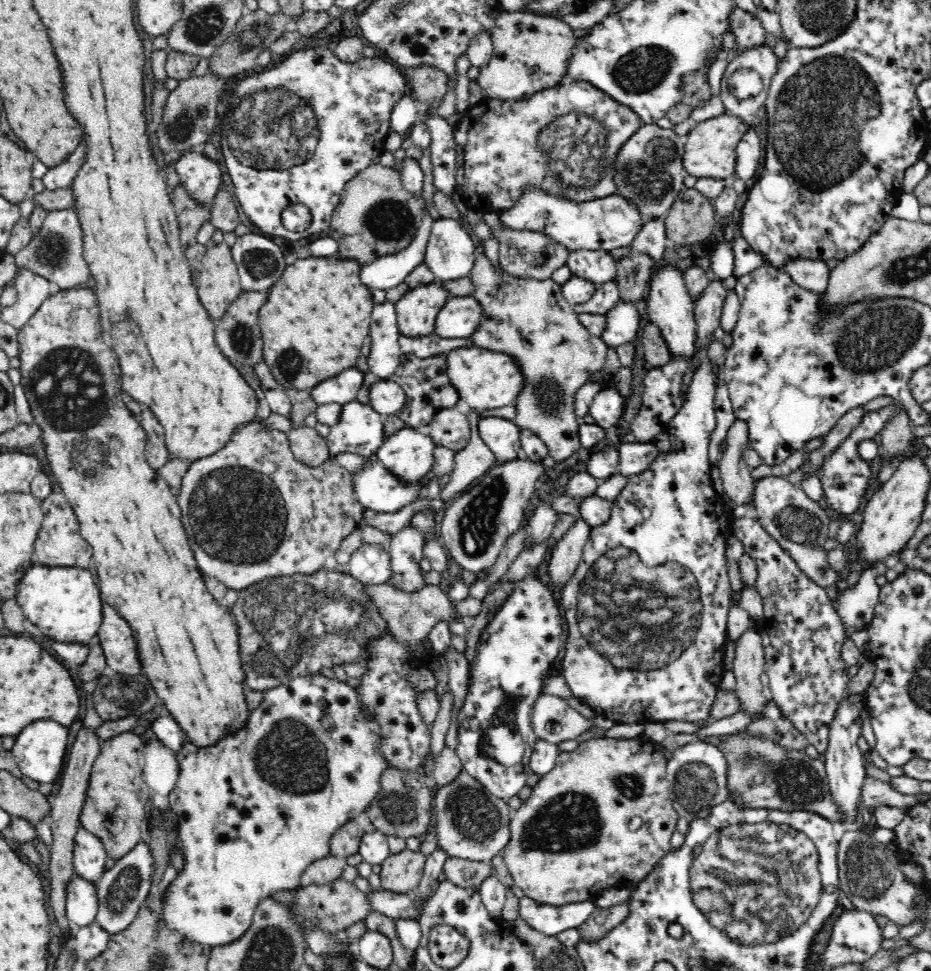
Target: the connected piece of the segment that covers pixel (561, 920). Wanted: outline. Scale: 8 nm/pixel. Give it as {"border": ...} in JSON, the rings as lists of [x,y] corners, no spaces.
{"border":[[[523,897],[520,899],[519,917],[545,936],[558,936],[566,930],[578,929],[597,908],[593,901],[550,906]]]}

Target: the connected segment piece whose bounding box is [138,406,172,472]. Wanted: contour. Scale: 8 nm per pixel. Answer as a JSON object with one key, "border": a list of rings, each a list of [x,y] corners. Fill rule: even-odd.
{"border":[[[148,406],[142,407],[138,422],[144,428],[147,436],[145,458],[150,467],[158,472],[166,462],[172,459],[166,447],[164,428]]]}

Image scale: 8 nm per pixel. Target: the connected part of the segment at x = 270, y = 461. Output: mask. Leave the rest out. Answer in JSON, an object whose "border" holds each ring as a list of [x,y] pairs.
{"border":[[[257,419],[250,424],[240,426],[222,450],[218,450],[214,456],[206,456],[202,460],[191,462],[181,480],[181,487],[177,494],[177,501],[181,508],[181,520],[189,545],[195,554],[195,560],[199,571],[204,577],[212,577],[223,582],[229,589],[239,591],[248,588],[264,579],[292,576],[294,574],[312,574],[324,566],[328,556],[332,556],[338,550],[341,542],[344,541],[353,531],[356,531],[363,524],[364,507],[356,499],[354,494],[354,479],[352,474],[336,463],[334,459],[311,468],[309,465],[299,462],[292,453],[287,434],[271,428],[264,419]]]}

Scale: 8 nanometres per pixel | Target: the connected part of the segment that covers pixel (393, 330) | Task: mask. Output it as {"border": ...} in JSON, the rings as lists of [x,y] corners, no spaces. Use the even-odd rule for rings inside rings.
{"border":[[[384,301],[374,306],[372,326],[370,326],[370,354],[367,356],[368,370],[379,379],[391,378],[400,364],[402,354],[398,342],[395,304]]]}

